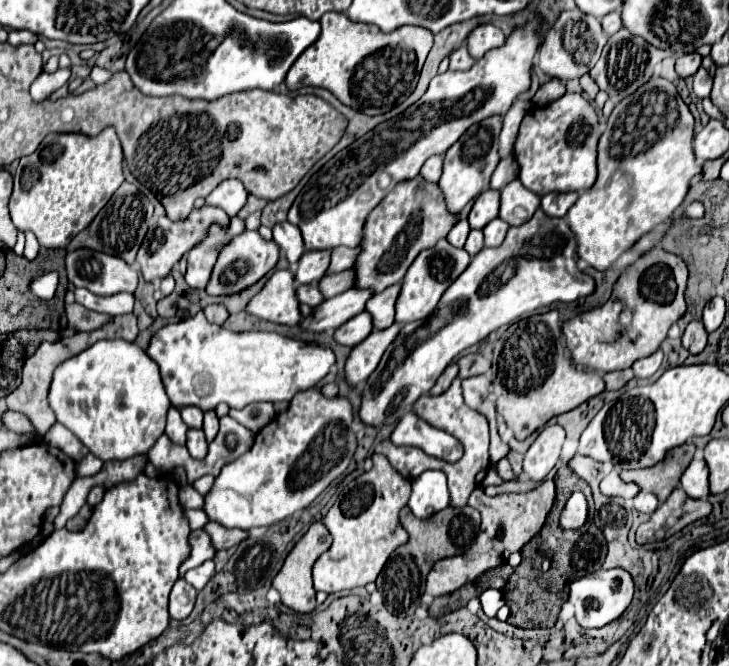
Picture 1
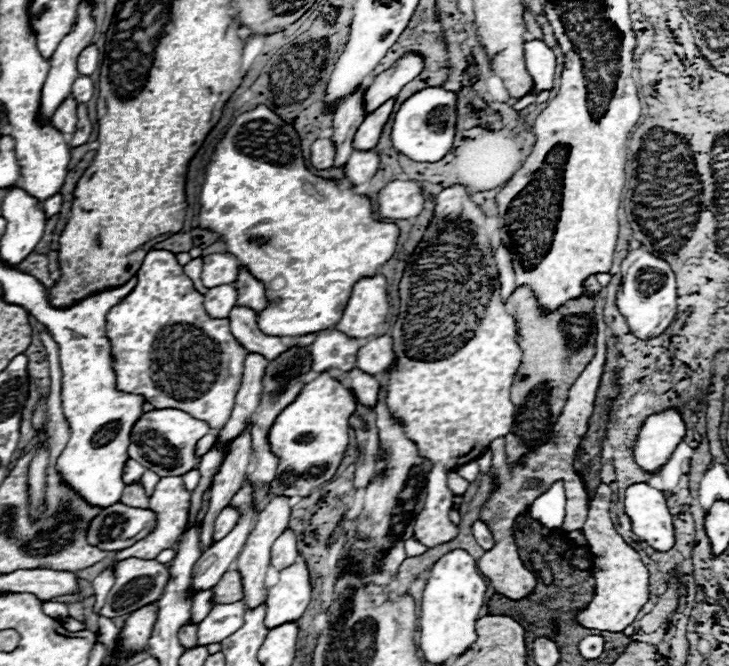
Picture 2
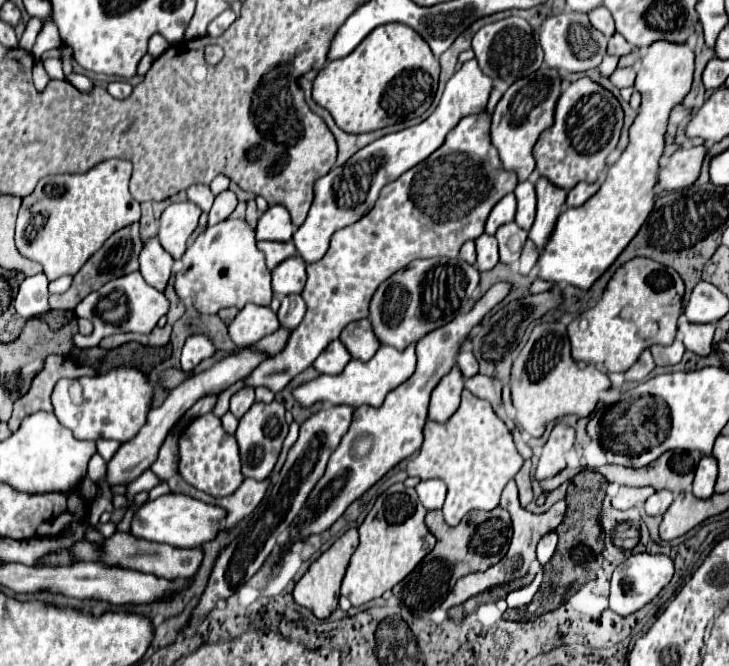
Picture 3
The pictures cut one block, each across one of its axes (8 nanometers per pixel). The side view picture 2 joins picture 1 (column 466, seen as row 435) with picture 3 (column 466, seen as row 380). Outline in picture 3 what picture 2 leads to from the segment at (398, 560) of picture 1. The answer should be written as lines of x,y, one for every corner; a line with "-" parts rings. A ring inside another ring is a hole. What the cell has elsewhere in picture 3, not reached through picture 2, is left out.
494,508
490,512
472,510
468,512
458,526
448,526
442,518
440,510
426,514
426,526
436,536
434,550
420,562
420,566
402,582
400,586
400,600
408,606
408,610
416,618
424,618
432,608
436,608
442,598
452,590
454,582
466,574
482,572
496,562
500,562
510,546
512,538
512,524
510,514
502,508

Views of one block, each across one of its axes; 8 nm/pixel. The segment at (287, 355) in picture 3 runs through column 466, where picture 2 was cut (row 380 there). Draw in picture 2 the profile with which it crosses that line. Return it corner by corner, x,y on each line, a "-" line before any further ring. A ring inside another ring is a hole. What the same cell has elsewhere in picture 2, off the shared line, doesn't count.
150,250
136,272
136,288
106,314
106,336
110,340
110,352
114,356
116,388
130,394
142,394
154,408
176,406
202,418
216,432
224,428
234,408
234,398
242,382
246,348
230,334
230,322
206,318
202,310
202,294
194,290
192,280
182,272
174,254
168,250

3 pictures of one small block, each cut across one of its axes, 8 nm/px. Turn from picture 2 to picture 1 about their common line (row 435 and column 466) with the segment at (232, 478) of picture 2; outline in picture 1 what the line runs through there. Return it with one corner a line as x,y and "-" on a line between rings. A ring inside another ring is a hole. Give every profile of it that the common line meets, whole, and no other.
470,230
470,236
466,240
466,252
470,256
476,256
482,248
484,248
484,236
482,236
482,230

